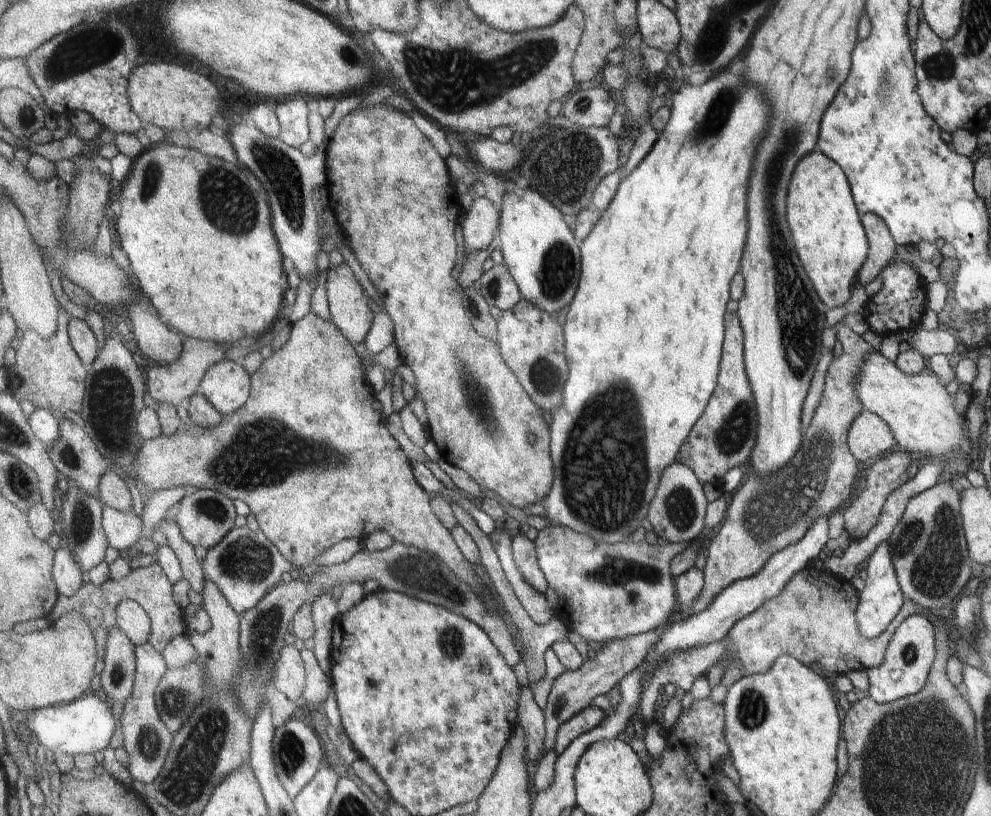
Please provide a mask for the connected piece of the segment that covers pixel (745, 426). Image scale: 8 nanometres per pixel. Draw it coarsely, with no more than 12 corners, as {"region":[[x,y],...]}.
{"region":[[725,315],[717,392],[676,458],[721,489],[756,439],[742,330]]}

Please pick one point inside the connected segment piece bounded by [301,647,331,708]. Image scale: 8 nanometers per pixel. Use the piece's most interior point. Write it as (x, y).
(317, 689)

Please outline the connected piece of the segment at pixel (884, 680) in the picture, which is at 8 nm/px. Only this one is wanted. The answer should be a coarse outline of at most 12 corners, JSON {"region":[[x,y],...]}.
{"region":[[908,616],[881,664],[866,670],[868,699],[890,703],[928,680],[932,624]]}

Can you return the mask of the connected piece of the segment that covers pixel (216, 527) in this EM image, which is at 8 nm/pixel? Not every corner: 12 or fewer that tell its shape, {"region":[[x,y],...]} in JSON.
{"region":[[199,489],[175,522],[193,546],[216,547],[236,527],[236,502]]}

